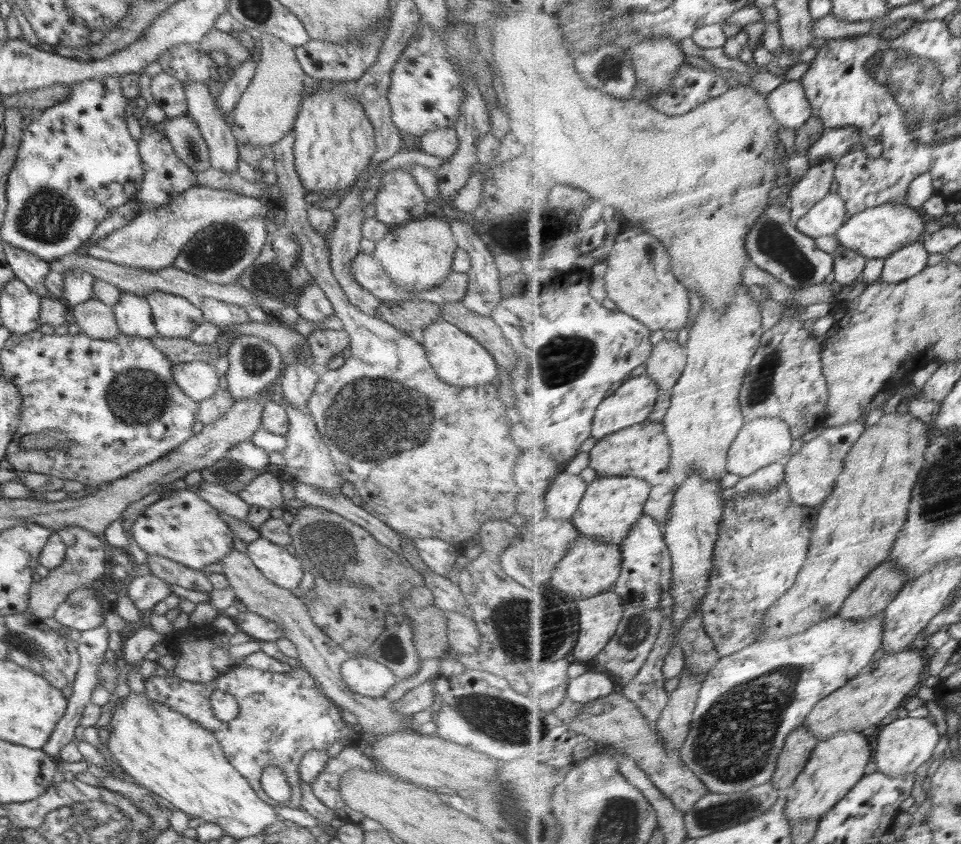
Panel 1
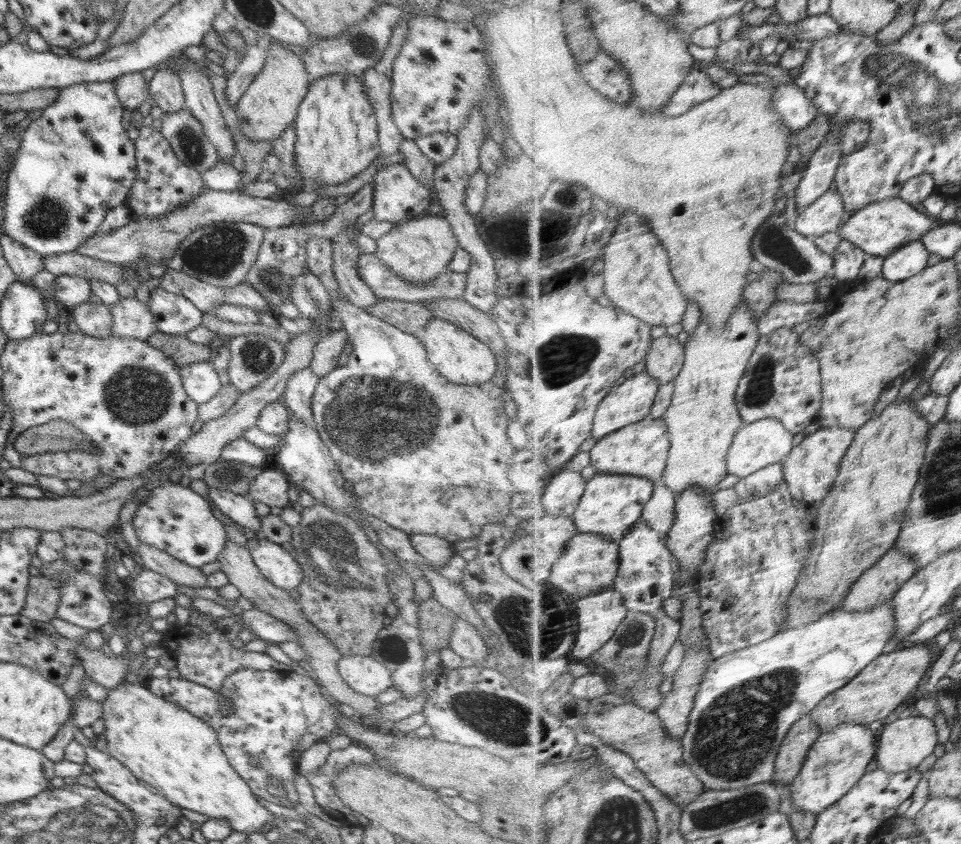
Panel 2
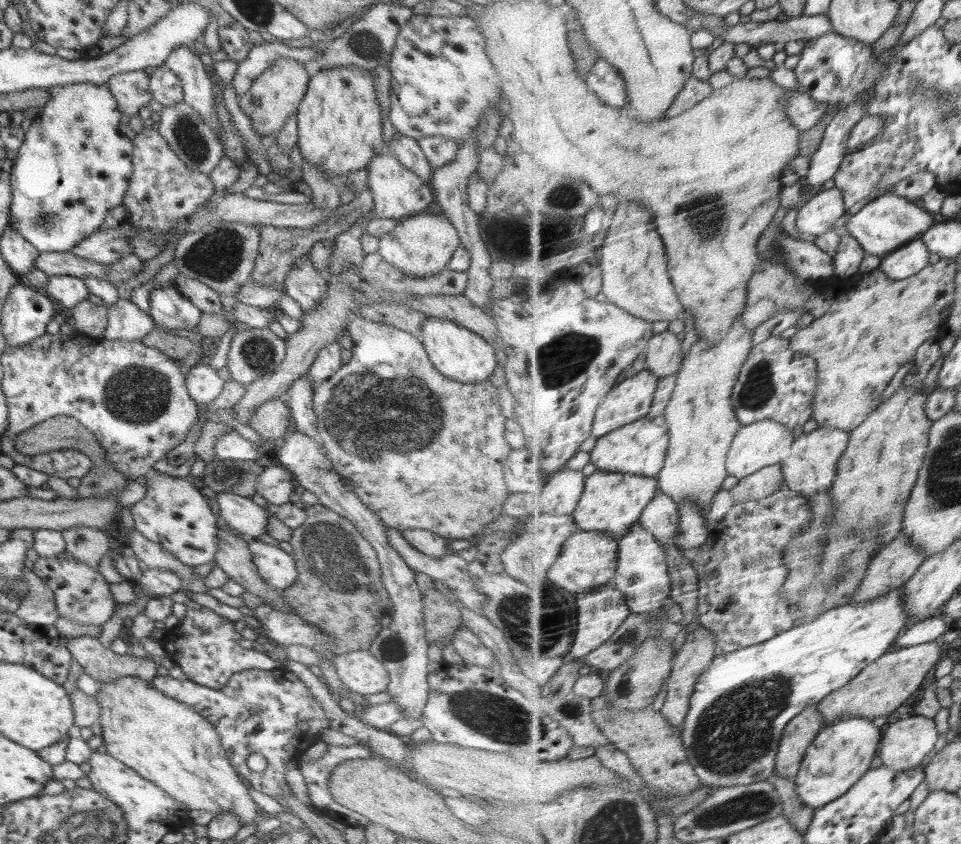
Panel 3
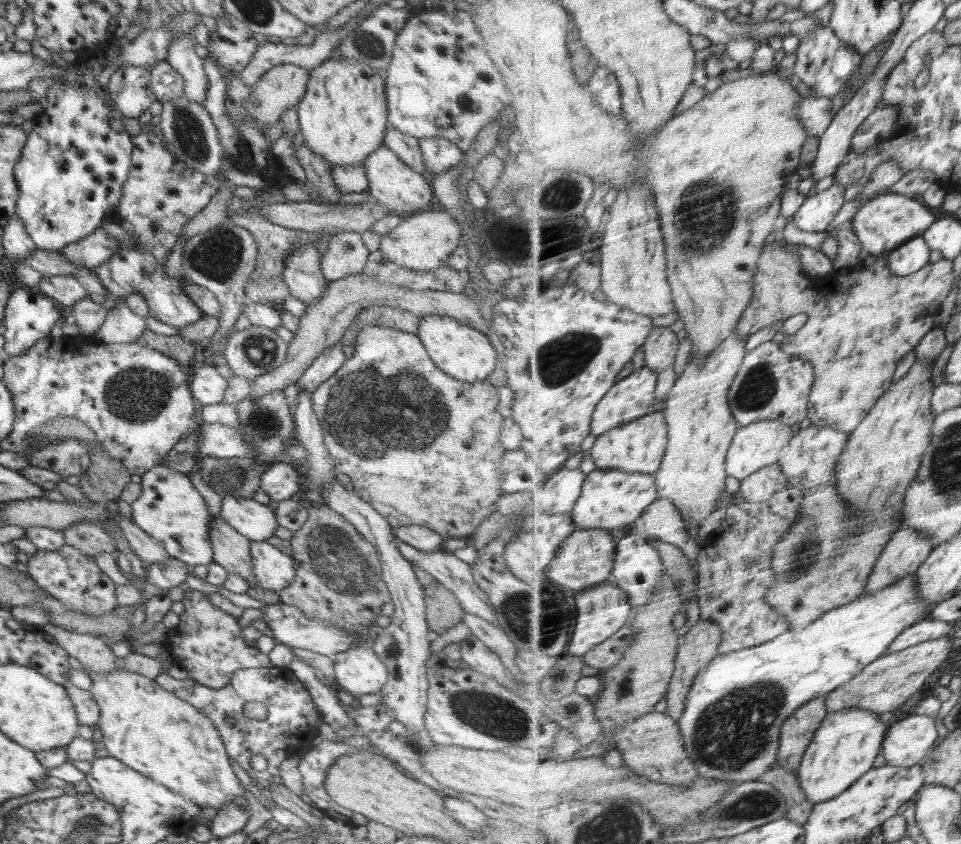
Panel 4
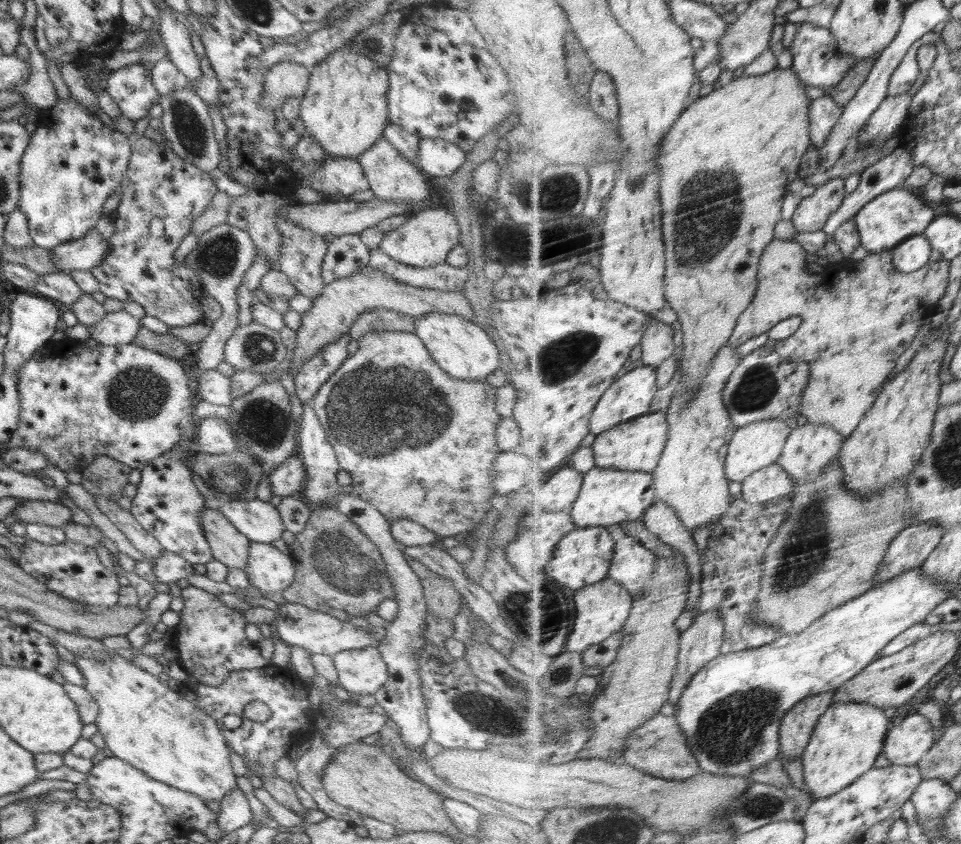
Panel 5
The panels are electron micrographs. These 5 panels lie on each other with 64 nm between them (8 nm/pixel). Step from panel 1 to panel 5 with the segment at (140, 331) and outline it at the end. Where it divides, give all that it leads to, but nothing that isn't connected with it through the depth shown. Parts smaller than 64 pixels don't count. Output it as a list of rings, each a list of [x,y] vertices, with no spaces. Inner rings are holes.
[[[124,309],[105,313],[104,318],[94,327],[80,325],[65,329],[66,338],[85,342],[94,339],[103,345],[130,344],[138,335],[142,323]]]

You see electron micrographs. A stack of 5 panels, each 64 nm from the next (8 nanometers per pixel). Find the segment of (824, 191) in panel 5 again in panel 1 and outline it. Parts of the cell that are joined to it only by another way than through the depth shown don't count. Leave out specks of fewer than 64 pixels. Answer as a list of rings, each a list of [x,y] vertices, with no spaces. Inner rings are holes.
[[[837,192],[818,202],[797,225],[804,234],[820,238],[837,234],[849,218],[846,199]]]

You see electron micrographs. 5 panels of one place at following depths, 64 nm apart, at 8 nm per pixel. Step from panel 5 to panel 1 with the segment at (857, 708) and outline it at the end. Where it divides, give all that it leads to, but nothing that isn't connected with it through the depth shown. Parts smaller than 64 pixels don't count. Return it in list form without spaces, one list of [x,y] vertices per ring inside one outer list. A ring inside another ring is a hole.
[[[842,730],[835,737],[819,742],[807,769],[800,774],[788,791],[786,814],[792,824],[800,820],[824,819],[848,793],[867,776],[866,768],[872,762],[872,748],[868,736],[858,730]]]

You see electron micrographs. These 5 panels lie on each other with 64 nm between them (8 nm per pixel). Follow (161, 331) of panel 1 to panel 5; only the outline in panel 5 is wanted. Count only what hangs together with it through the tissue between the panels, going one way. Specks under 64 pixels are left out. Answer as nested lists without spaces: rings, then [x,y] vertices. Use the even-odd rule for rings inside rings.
[[[144,135],[133,138],[131,145],[132,154],[124,174],[125,180],[122,182],[122,200],[116,208],[118,216],[114,222],[114,234],[107,240],[110,250],[104,260],[96,264],[90,272],[98,281],[98,290],[108,298],[116,298],[124,303],[134,300],[143,306],[146,315],[162,320],[168,327],[196,324],[204,318],[196,293],[207,289],[200,284],[196,272],[190,270],[186,262],[180,264],[174,260],[174,252],[184,236],[190,233],[195,217],[206,209],[219,190],[209,173],[202,172],[194,164],[182,160],[169,146],[154,142]],[[152,218],[160,218],[164,222],[164,233],[158,238],[150,234]]]

